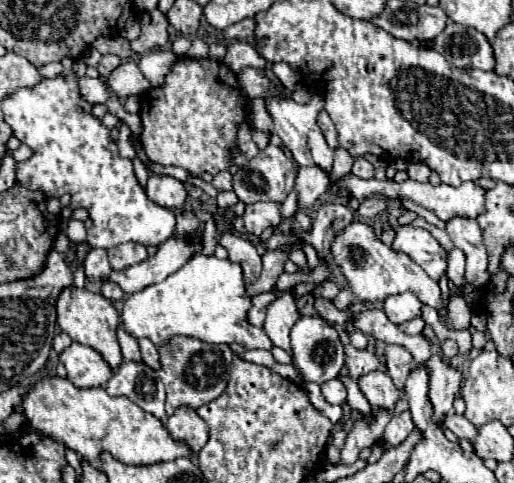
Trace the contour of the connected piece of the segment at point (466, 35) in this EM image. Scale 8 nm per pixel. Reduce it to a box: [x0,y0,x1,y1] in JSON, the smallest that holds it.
[433,22,495,70]

